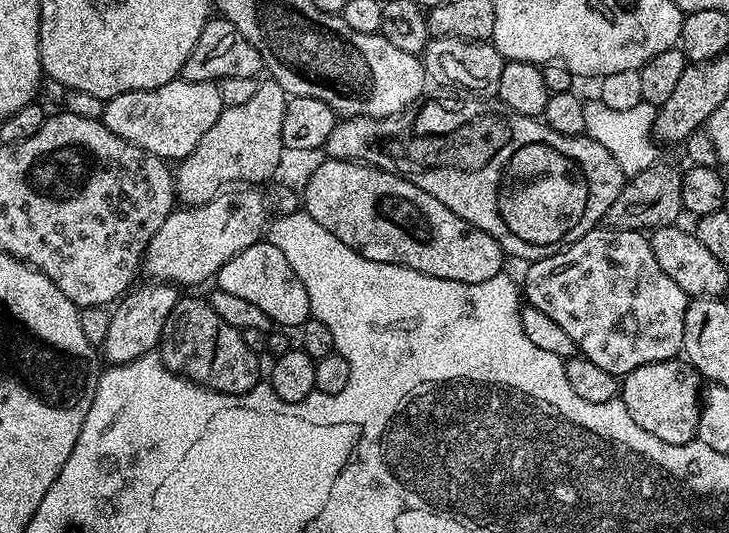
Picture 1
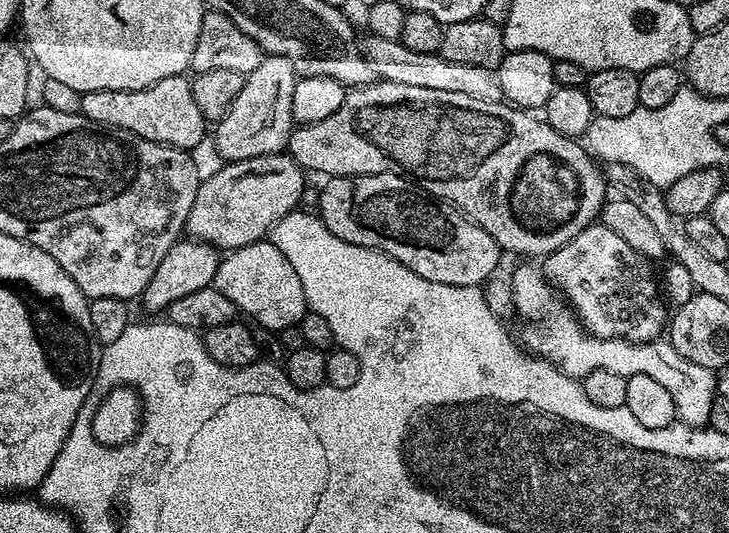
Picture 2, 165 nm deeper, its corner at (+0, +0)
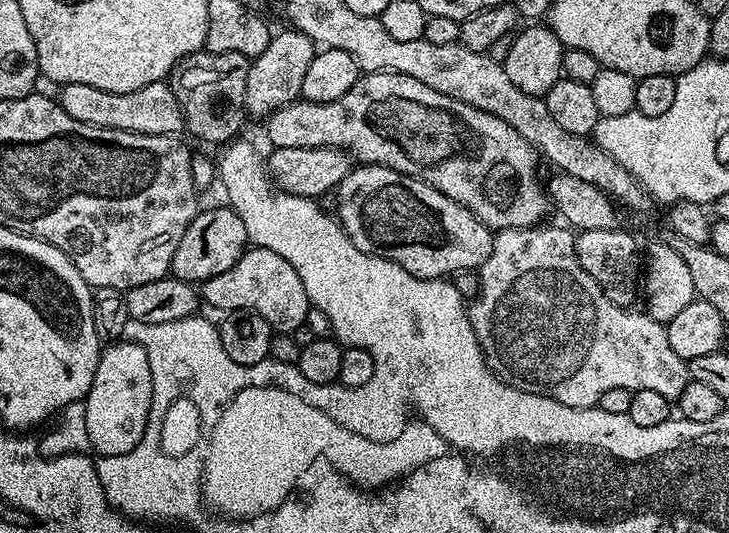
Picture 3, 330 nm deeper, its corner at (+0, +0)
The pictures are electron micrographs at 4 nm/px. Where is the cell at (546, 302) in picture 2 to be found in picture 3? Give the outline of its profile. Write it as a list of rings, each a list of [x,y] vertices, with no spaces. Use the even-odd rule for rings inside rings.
[[[559,226],[560,228],[544,227],[506,228],[497,231],[490,254],[478,269],[480,294],[467,305],[468,320],[476,332],[480,348],[484,351],[484,360],[492,369],[492,373],[499,377],[507,377],[515,387],[522,388],[526,392],[537,392],[539,396],[549,396],[571,408],[595,408],[599,405],[602,394],[606,394],[606,390],[615,388],[630,388],[633,392],[655,390],[658,394],[665,396],[669,402],[679,401],[682,390],[686,390],[690,379],[688,361],[683,360],[678,354],[674,354],[674,350],[670,350],[667,327],[659,324],[657,320],[650,319],[643,311],[636,312],[637,310],[629,310],[610,302],[610,298],[604,296],[598,282],[594,282],[594,278],[590,278],[590,274],[586,274],[586,270],[582,270],[576,257],[576,236],[564,226]]]

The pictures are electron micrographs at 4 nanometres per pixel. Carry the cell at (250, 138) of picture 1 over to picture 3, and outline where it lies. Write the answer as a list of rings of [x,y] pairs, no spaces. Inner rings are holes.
[[[295,30],[287,31],[277,31],[270,46],[266,46],[266,50],[262,50],[262,54],[258,54],[248,65],[244,107],[249,117],[267,118],[278,109],[301,99],[302,81],[306,78],[306,70],[310,67],[318,48],[306,34]]]

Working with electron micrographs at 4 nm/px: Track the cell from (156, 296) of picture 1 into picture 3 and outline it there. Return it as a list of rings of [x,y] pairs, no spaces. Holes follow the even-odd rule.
[[[231,206],[224,208],[208,208],[197,211],[190,222],[186,234],[182,234],[182,242],[178,242],[178,250],[174,250],[171,275],[177,280],[203,282],[222,274],[222,270],[230,270],[238,258],[249,247],[246,226],[242,218]]]

